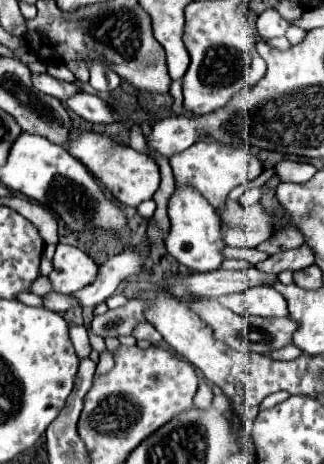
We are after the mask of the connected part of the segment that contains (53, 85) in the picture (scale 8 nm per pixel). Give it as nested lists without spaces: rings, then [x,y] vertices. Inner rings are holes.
[[[43,72],[43,74],[33,74],[31,80],[33,80],[33,86],[35,86],[39,92],[49,94],[49,96],[55,96],[55,98],[59,98],[59,100],[65,100],[65,98],[69,98],[69,94],[77,92],[77,86],[75,86],[75,84],[57,80],[57,78],[49,76],[47,72]]]

